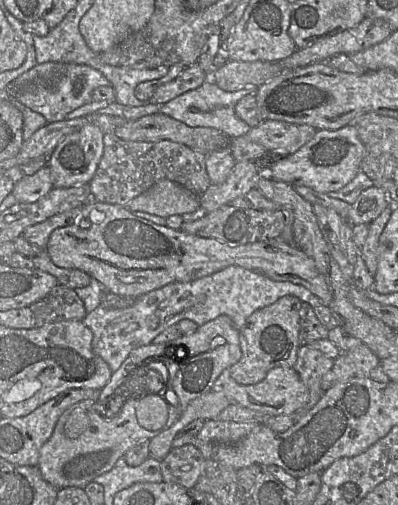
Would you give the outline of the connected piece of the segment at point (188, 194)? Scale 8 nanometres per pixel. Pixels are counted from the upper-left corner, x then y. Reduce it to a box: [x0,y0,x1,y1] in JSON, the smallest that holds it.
[126,179,201,218]

